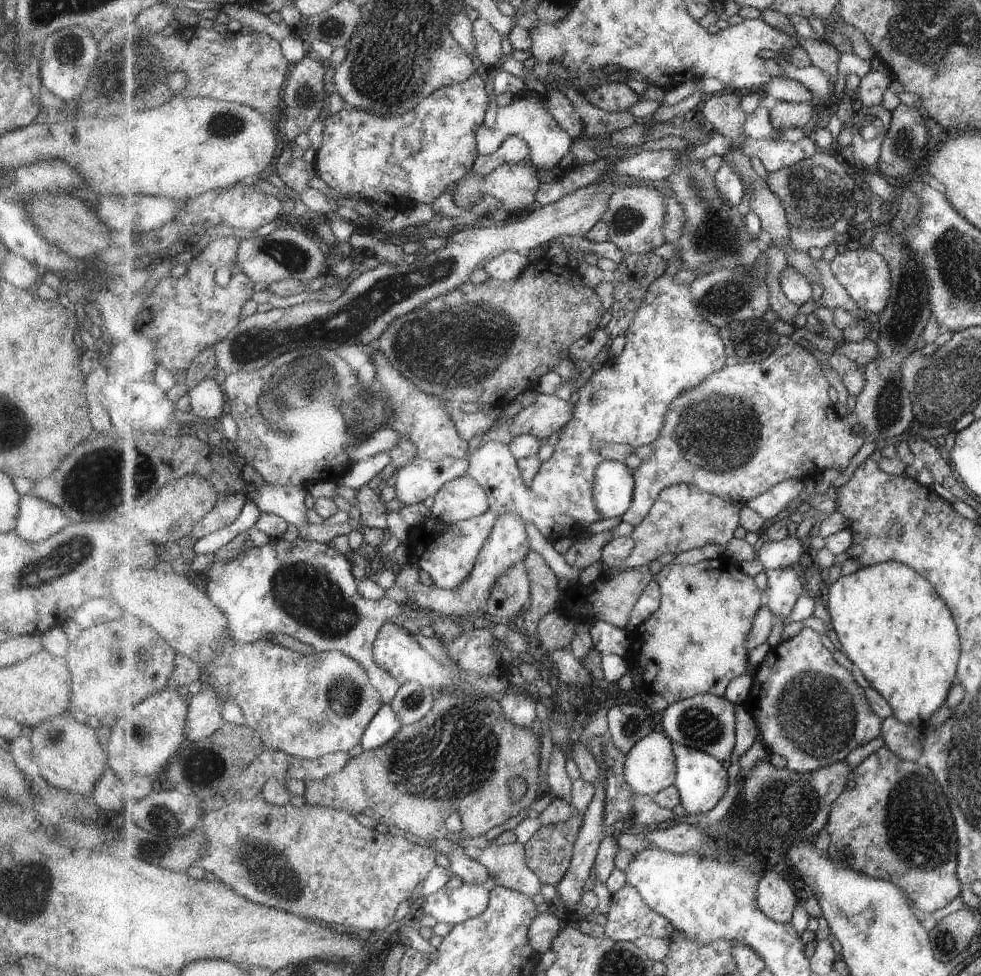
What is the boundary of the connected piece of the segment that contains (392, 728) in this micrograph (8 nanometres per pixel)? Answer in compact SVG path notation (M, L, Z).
M384 704L365 730L360 746L363 750L381 748L391 738L395 738L403 726L403 720L397 716L395 708L391 704Z

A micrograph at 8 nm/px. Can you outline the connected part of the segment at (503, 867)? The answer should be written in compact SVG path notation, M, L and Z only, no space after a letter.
M519 841L477 849L475 859L489 868L497 885L539 897L545 883L529 868L525 845Z

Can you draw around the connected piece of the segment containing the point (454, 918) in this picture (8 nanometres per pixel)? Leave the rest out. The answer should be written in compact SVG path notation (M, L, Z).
M463 882L461 887L448 890L446 887L426 896L422 914L432 916L437 923L458 925L472 918L481 916L489 908L490 890L477 884Z

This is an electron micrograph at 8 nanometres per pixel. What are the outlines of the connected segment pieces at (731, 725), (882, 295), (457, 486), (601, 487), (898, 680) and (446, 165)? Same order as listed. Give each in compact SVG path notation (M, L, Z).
M698 694L669 703L662 717L662 728L674 743L703 750L721 762L729 761L736 749L737 705L727 697Z
M855 248L839 253L831 262L837 282L849 291L849 296L865 314L882 312L892 298L893 275L887 259L871 248Z
M465 475L445 483L434 496L431 517L449 524L477 518L490 508L488 491L475 478Z
M609 459L601 462L595 484L597 510L604 520L623 516L633 506L636 474L625 463Z
M883 562L873 564L873 566L865 566L853 572L853 574L845 574L840 576L829 588L827 588L827 599L825 607L831 616L831 626L833 627L833 639L838 647L843 648L845 654L858 666L870 686L877 689L886 698L887 702L893 706L894 716L899 718L901 722L913 724L913 726L921 726L921 724L931 722L933 716L945 706L947 698L949 698L949 690L953 688L953 684L957 682L958 665L961 658L961 637L960 629L957 626L956 619L949 610L948 604L941 598L937 589L924 575L915 570L911 566L907 566L901 562Z
M481 71L473 74L473 78L469 78L467 82L457 83L455 86L445 86L441 90L435 90L429 98L421 100L411 112L399 116L399 114L393 114L393 116L385 116L380 114L373 114L366 110L359 110L359 108L353 108L346 104L343 110L337 113L329 115L324 122L322 145L316 152L315 159L313 161L318 172L318 176L333 190L336 192L343 192L343 194L351 194L351 196L363 196L367 200L373 200L373 202L381 202L385 206L393 206L395 210L399 212L407 211L415 208L417 205L433 203L445 192L445 189L455 182L459 182L465 175L467 175L473 169L476 158L480 155L477 150L477 129L485 122L485 112L487 112L487 106L489 106L489 92L487 92L487 82L483 80Z

